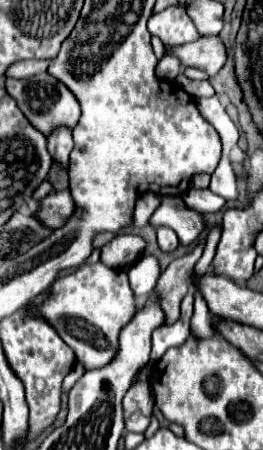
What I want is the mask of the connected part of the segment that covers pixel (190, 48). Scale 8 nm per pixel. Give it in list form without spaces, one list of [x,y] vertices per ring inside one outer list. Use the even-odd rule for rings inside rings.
[[[200,37],[198,41],[192,41],[180,47],[164,45],[164,55],[172,55],[180,59],[182,67],[202,69],[210,77],[216,75],[226,61],[226,49],[218,37]]]

